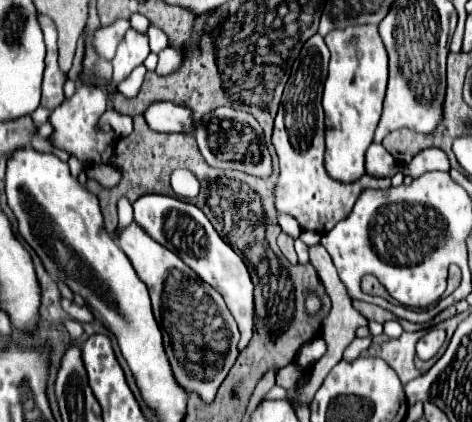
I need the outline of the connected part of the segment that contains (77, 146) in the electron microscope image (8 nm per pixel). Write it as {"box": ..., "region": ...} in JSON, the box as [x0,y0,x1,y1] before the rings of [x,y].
{"box":[50,84,114,164],"region":[[[78,84],[76,94],[68,100],[64,100],[58,108],[52,110],[50,122],[54,126],[54,134],[50,136],[54,146],[66,150],[68,154],[74,154],[80,162],[96,162],[96,164],[106,164],[108,158],[112,156],[114,150],[114,134],[104,134],[102,130],[96,128],[100,116],[106,112],[106,102],[108,94],[102,86],[98,84]]]}

